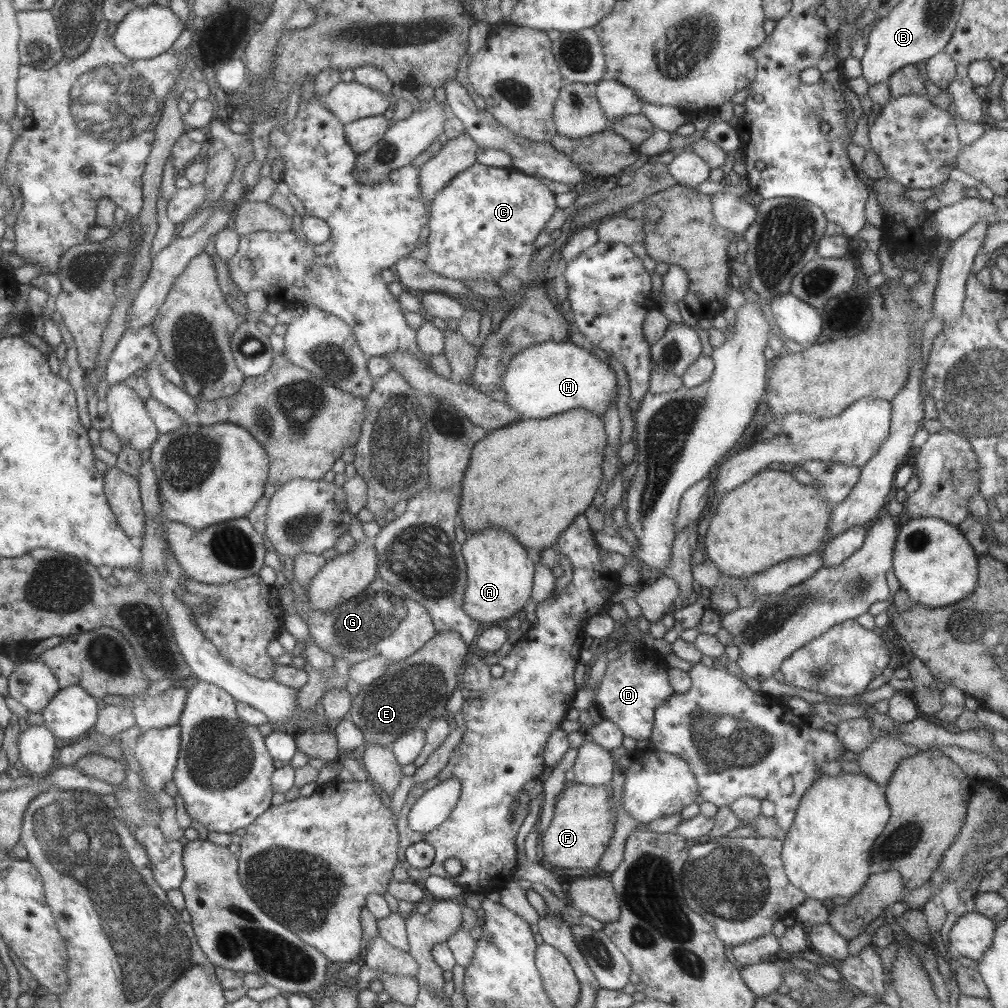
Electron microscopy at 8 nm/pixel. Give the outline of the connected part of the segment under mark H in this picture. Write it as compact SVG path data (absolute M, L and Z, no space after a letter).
M569 340L561 342L547 341L524 348L515 354L501 376L501 390L505 394L504 402L519 414L519 419L545 419L560 413L579 408L593 415L603 416L607 408L617 397L617 380L608 364L589 351Z

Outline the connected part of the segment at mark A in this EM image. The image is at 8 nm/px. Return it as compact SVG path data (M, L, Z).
M493 530L467 536L461 545L466 566L466 587L463 591L463 612L481 624L508 619L530 600L534 562L509 534Z

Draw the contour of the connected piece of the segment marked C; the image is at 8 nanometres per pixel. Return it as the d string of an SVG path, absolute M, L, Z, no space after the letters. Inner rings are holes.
M477 161L448 181L449 184L443 186L430 202L427 253L423 261L433 272L461 282L463 279L479 279L497 283L503 272L508 271L522 286L539 283L551 273L552 261L533 266L529 263L537 252L532 242L555 210L555 194L543 182L513 166L495 168Z

